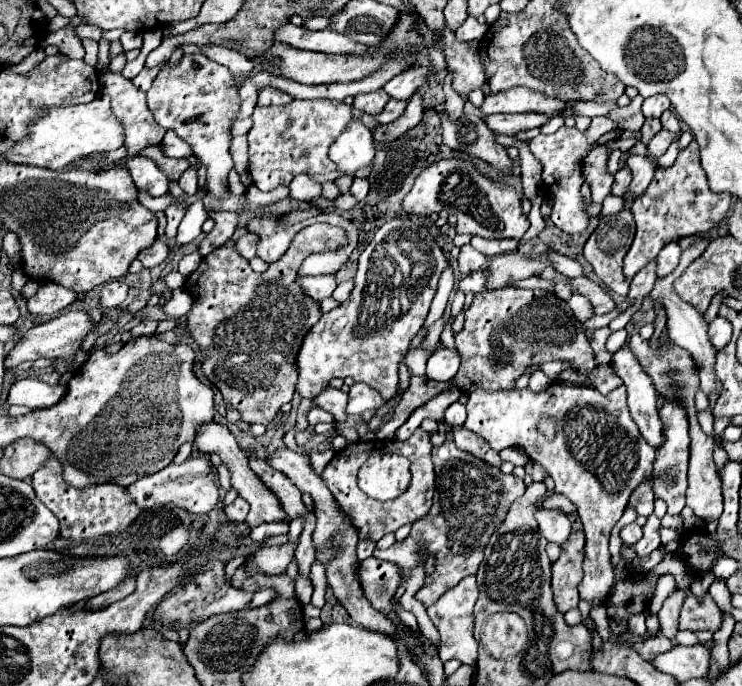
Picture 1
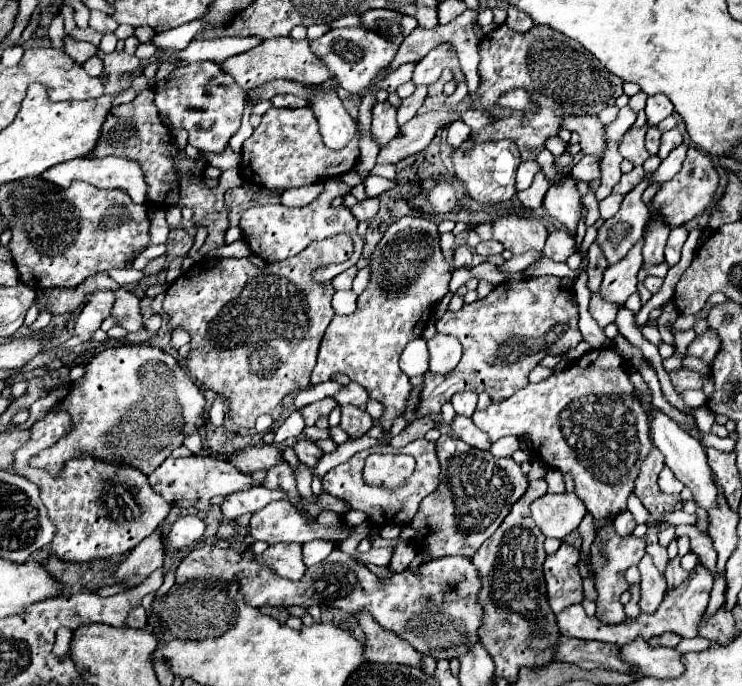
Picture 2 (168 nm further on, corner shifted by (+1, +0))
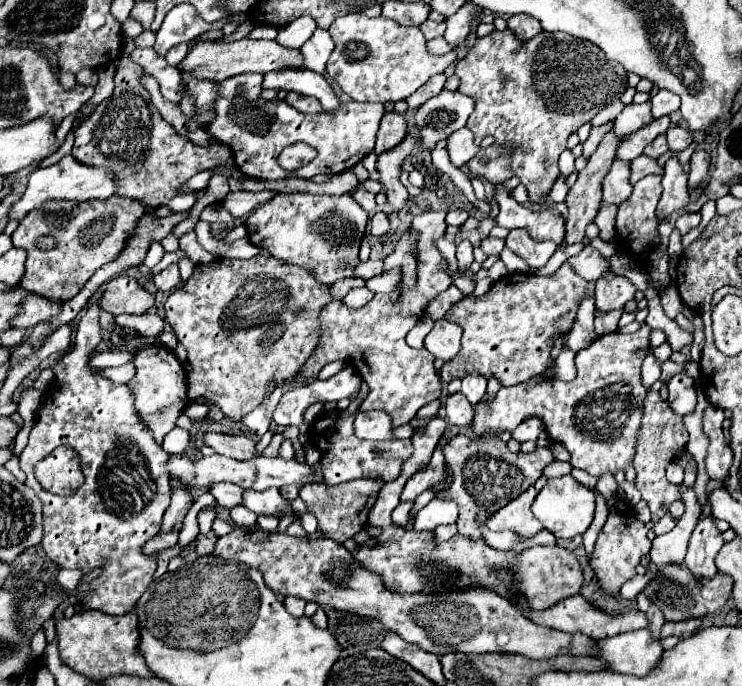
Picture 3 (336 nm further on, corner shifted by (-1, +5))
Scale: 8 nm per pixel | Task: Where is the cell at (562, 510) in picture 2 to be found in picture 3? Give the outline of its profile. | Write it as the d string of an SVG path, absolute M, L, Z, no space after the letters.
M571 474L561 476L561 478L549 478L533 502L535 518L543 524L543 528L547 528L551 534L555 534L555 538L563 538L563 540L583 534L593 520L593 512L595 512L593 490L581 486Z

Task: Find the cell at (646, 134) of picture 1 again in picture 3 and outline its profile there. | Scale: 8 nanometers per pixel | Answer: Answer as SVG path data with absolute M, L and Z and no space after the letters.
M659 134L651 144L645 146L643 154L651 156L651 158L659 158L663 152L667 152L667 142L665 142L665 134Z

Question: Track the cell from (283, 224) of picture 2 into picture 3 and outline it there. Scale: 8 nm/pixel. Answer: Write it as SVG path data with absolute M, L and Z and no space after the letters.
M277 194L273 200L267 204L259 206L253 214L247 216L247 230L249 230L249 240L251 244L269 250L271 256L309 268L315 272L317 280L323 284L333 284L341 278L353 276L353 268L359 264L359 244L365 234L369 214L349 196L317 196L315 198L315 208L311 208L311 194Z

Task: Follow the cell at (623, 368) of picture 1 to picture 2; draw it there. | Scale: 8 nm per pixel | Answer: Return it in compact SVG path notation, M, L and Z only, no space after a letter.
M651 407L651 413L653 413L653 419L649 421L649 429L651 429L651 437L653 437L653 443L657 445L657 449L665 455L665 465L673 471L673 475L685 485L691 489L693 493L693 499L699 507L703 507L705 511L717 507L717 501L719 501L719 493L717 493L717 487L715 487L715 481L713 481L713 473L711 473L711 467L707 465L707 459L705 459L705 449L703 445L691 437L689 433L685 433L675 421L671 421L663 411Z

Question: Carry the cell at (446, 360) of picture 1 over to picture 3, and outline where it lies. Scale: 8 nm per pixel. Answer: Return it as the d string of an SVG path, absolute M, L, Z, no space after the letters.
M437 320L435 328L425 338L425 348L435 358L449 362L461 350L461 328L447 322L447 320Z

